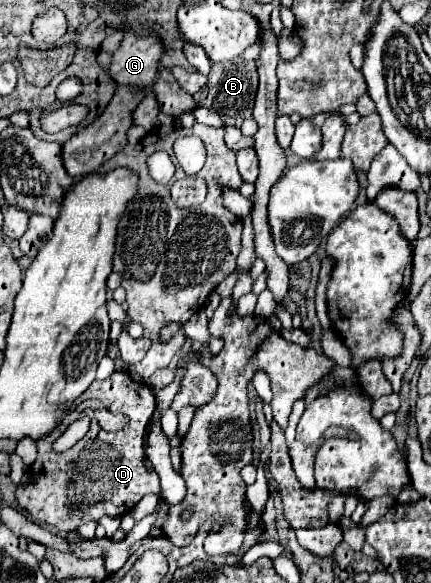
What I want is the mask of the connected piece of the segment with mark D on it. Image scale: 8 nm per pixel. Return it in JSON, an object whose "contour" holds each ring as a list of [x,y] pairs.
{"contour":[[[113,372],[107,380],[95,380],[75,402],[97,398],[113,414],[127,414],[129,422],[117,432],[103,432],[97,420],[81,442],[71,450],[53,452],[51,444],[61,436],[59,428],[45,440],[37,442],[37,462],[31,466],[33,484],[17,488],[19,504],[33,516],[33,520],[47,522],[57,530],[77,530],[83,522],[99,520],[103,516],[127,514],[145,494],[159,492],[157,472],[145,470],[145,430],[155,412],[155,396],[145,384],[131,380],[127,372]]]}

